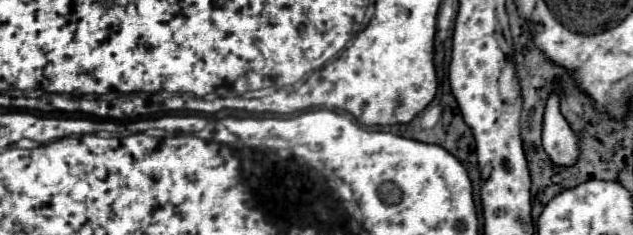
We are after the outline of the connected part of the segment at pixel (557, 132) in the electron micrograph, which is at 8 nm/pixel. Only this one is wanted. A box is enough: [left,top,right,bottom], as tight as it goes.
[543,95,579,165]

